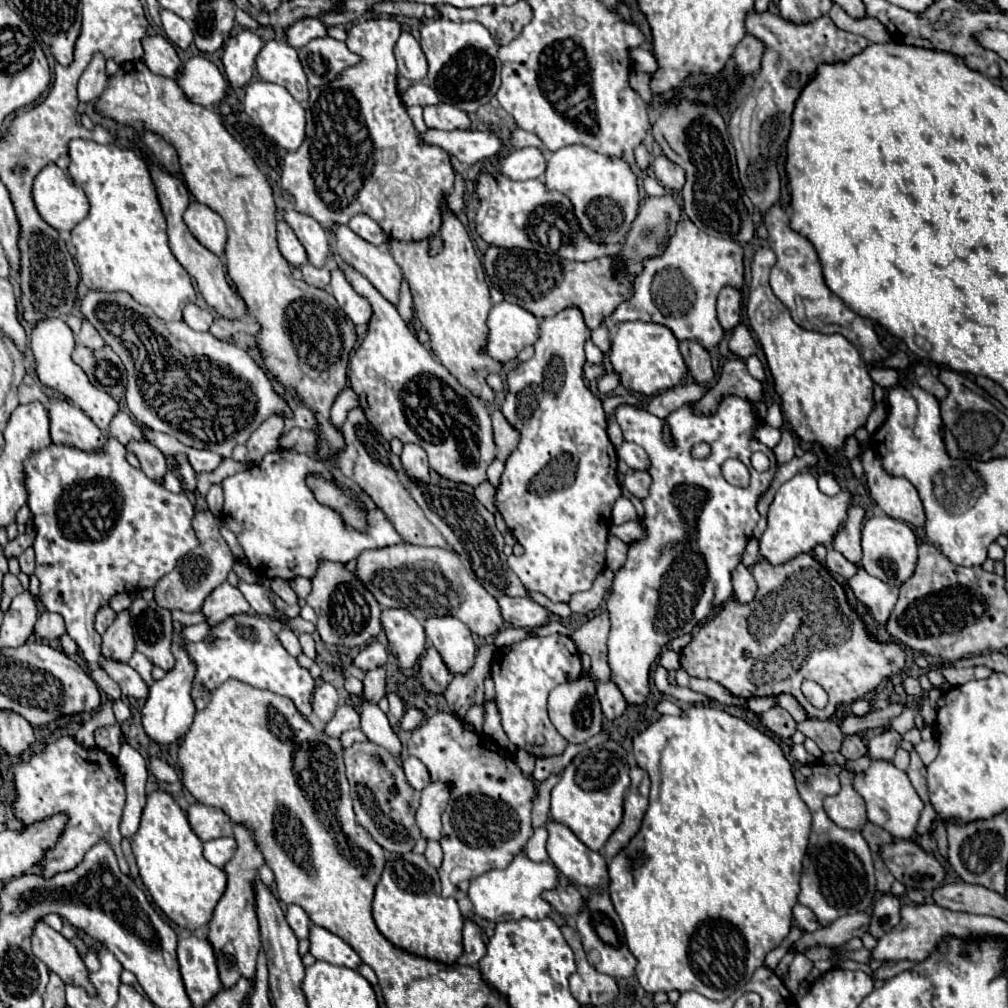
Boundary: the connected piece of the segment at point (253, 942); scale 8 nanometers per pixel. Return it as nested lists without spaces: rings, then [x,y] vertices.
[[[235,823],[233,833],[237,841],[237,851],[235,851],[235,857],[225,865],[227,889],[213,911],[213,917],[209,921],[209,935],[207,935],[217,955],[217,967],[219,967],[219,977],[223,987],[235,985],[241,977],[255,979],[255,961],[261,949],[253,881],[259,877],[259,867],[265,863],[265,859],[263,859],[263,853],[257,849],[253,833],[245,825]]]

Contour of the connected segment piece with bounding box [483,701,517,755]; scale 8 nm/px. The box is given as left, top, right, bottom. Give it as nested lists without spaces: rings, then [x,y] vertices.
[[[491,701],[491,703],[485,703],[485,707],[487,707],[487,713],[485,713],[485,725],[483,725],[483,733],[491,739],[491,741],[495,741],[503,751],[507,751],[507,753],[515,753],[517,751],[517,747],[507,739],[507,735],[505,735],[505,731],[503,731],[503,727],[501,727],[501,717],[499,717],[499,711],[497,711],[497,707],[495,707],[495,703]]]

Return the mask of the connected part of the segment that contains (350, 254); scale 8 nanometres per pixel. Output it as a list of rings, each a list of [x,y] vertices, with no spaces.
[[[335,225],[333,249],[343,261],[353,265],[371,285],[393,305],[399,303],[399,285],[403,271],[393,259],[393,255],[381,247],[375,247],[353,233],[347,225]]]

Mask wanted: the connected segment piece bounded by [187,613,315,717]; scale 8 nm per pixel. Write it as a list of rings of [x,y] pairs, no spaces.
[[[241,613],[225,619],[211,629],[211,635],[201,643],[187,643],[191,659],[197,663],[197,675],[193,685],[193,699],[205,697],[205,689],[213,691],[225,683],[231,675],[237,675],[241,683],[269,689],[273,693],[293,699],[295,707],[309,717],[311,715],[311,695],[315,689],[315,679],[309,669],[301,667],[293,655],[285,651],[277,635],[271,631],[269,623],[261,617]]]

